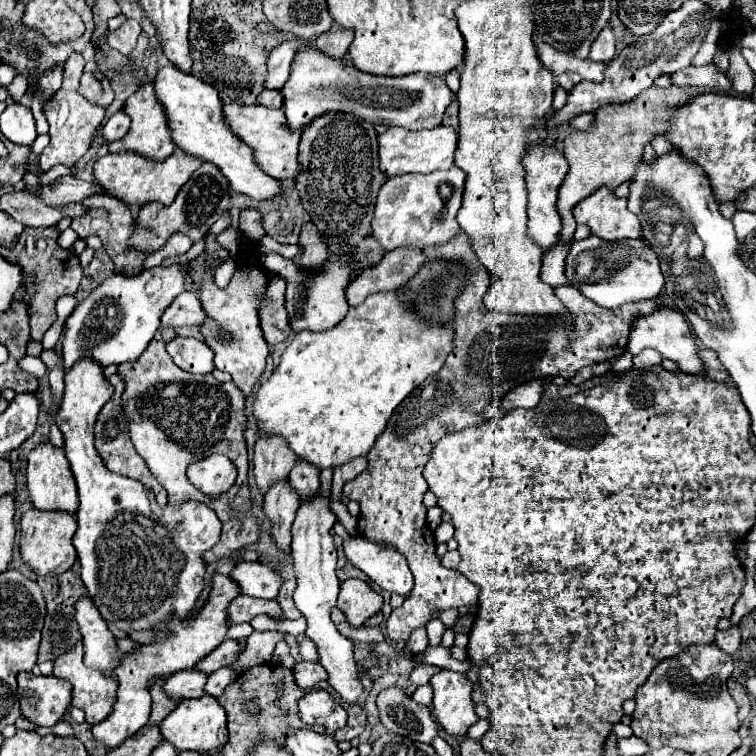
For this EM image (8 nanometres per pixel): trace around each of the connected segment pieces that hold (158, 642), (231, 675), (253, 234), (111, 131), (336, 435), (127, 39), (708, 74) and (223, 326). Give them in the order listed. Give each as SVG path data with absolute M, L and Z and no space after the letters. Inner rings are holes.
M215 574L211 580L211 592L205 602L205 606L193 616L193 618L177 618L171 616L163 624L157 624L153 628L155 638L149 644L141 644L137 650L123 654L121 664L115 670L115 678L119 682L117 688L117 702L111 710L111 714L93 726L93 736L95 740L103 742L109 748L119 746L123 740L133 736L139 728L143 728L149 720L151 712L151 694L149 694L149 682L171 676L179 670L189 670L193 668L203 656L213 652L223 640L225 632L229 628L227 622L227 612L225 608L233 598L239 596L239 588L235 588L235 582L229 580L229 576Z
M221 668L221 670L213 672L205 682L205 694L211 694L215 698L221 696L223 690L227 688L227 684L231 684L235 678L237 678L237 674L231 668Z
M245 208L243 212L239 212L239 230L253 240L261 240L265 236L261 214L257 208Z
M117 110L107 122L105 126L101 128L101 134L107 138L107 140L113 140L113 138L123 138L129 130L129 116L125 114L125 110Z
M383 292L383 294L375 294L369 296L363 304L359 304L357 308L349 308L347 316L333 328L329 330L321 330L321 332L297 332L293 334L287 350L281 356L279 366L275 368L275 372L259 386L255 400L253 400L253 416L257 420L257 436L281 436L285 438L285 442L289 444L289 448L295 452L297 458L317 466L319 470L325 468L337 468L341 464L347 464L349 460L357 458L357 456L367 456L369 450L373 448L377 436L387 428L387 422L393 414L393 410L403 402L403 398L417 388L427 376L435 374L441 370L445 358L449 356L453 348L453 328L443 326L443 328L435 328L431 324L427 324L421 316L415 316L415 312L411 312L411 308L403 308L403 304L399 304L399 296L395 296L395 292Z
M128 19L116 31L107 32L107 44L124 56L128 56L135 48L141 30L142 28L136 20Z
M715 64L709 66L689 66L671 74L671 82L675 86L689 86L689 88L703 88L709 92L729 92L731 82L727 74L721 74Z
M209 234L205 244L207 244L205 262L203 262L205 274L201 276L201 282L199 282L199 300L207 314L207 320L205 320L205 324L201 324L201 334L205 338L205 344L215 354L215 368L229 372L233 376L233 382L243 390L245 396L249 396L257 378L261 376L261 372L265 368L265 360L269 354L269 346L267 346L265 336L259 326L259 308L267 296L269 278L267 278L265 270L261 270L263 266L259 260L253 260L253 266L251 266L247 256L243 256L243 254L233 256L227 248L217 244L215 236ZM231 258L235 260L235 274L229 280L227 288L221 290L221 288L217 288L211 270L215 270L217 266L221 266L223 262L227 262Z

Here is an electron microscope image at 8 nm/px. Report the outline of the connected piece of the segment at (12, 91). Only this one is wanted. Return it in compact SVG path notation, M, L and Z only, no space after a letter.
M17 76L9 86L7 86L7 92L9 92L9 98L13 102L21 102L21 98L25 96L27 92L27 78L25 76Z

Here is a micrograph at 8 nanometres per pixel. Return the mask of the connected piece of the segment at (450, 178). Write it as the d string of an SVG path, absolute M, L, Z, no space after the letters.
M457 166L429 174L401 174L387 178L387 182L379 190L375 214L371 220L373 236L377 238L381 248L385 252L397 248L425 250L427 246L441 246L455 238L455 234L459 234L461 230L455 214L461 208L463 184L465 172Z

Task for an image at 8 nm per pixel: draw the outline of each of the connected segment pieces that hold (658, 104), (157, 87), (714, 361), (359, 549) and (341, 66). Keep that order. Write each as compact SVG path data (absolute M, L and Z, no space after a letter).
M651 86L647 92L643 92L639 98L627 104L599 108L595 114L595 122L591 124L589 130L567 132L563 140L563 152L569 162L569 172L563 184L559 186L559 198L557 198L557 212L563 220L563 230L559 232L559 244L573 242L573 234L577 228L573 218L573 208L579 204L579 200L585 200L601 186L607 186L613 192L619 184L627 182L629 176L635 174L643 148L653 140L653 136L663 134L667 130L671 116L687 100L689 100L687 88L669 86L661 90Z
M161 66L153 80L153 92L159 104L163 106L167 126L171 132L171 142L177 148L205 162L215 164L229 180L233 190L247 194L255 200L267 200L281 192L281 186L275 178L255 168L251 160L251 148L247 148L247 144L243 144L237 136L231 136L231 130L223 122L223 102L219 98L219 92L211 84L205 84L191 74L183 74L173 66Z
M703 344L697 346L699 358L703 358L703 366L705 366L705 376L717 382L729 382L731 378L727 376L727 370L723 368L723 364L719 364L719 358L715 356L715 352L711 352L709 348L703 348Z
M363 536L351 538L343 542L347 560L363 570L375 584L379 584L383 590L399 596L409 596L413 588L413 576L407 568L407 560L399 556L399 552L393 552L393 548L379 546Z
M311 44L295 54L289 80L281 88L281 94L287 126L299 132L329 112L343 112L371 124L401 126L413 132L431 130L441 124L445 108L455 98L447 88L445 78L427 74L407 74L401 78L371 76L353 68L349 60L331 60L329 56L323 56Z

